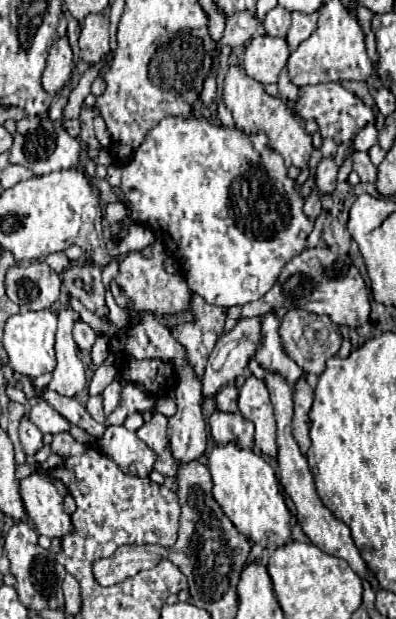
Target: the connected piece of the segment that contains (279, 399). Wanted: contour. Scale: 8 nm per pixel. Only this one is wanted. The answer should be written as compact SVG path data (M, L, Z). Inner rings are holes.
M251 357L249 361L249 371L251 375L255 375L257 379L261 379L269 393L271 393L271 401L275 405L275 419L277 419L277 447L279 447L279 455L277 455L277 461L279 461L279 471L281 471L281 485L283 485L283 491L293 499L295 507L297 507L297 521L303 529L303 533L311 539L311 543L315 547L319 547L323 553L327 555L333 555L333 557L339 557L339 559L345 559L349 563L349 567L365 581L369 581L371 589L377 591L379 583L373 575L373 571L367 567L367 563L361 559L355 543L353 543L353 537L351 537L351 531L349 527L335 519L335 515L323 505L323 501L319 499L317 491L315 491L315 483L313 483L313 477L311 477L311 471L307 467L307 459L305 455L299 451L293 435L291 435L291 417L293 417L293 393L291 393L291 385L285 381L285 377L281 377L279 373L273 373L273 371L267 371L263 369L255 357Z

